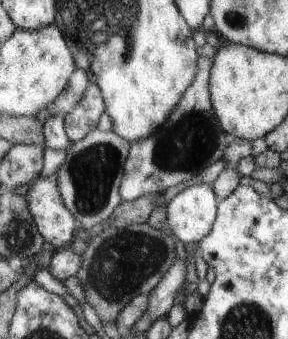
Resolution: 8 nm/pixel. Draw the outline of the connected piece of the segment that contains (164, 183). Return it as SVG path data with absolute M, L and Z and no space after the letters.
M200 57L198 75L183 94L170 119L155 135L131 143L125 162L125 175L119 188L123 201L132 202L144 195L164 193L175 185L188 188L194 177L224 158L234 138L220 126L211 101L210 78L213 68L213 59Z

